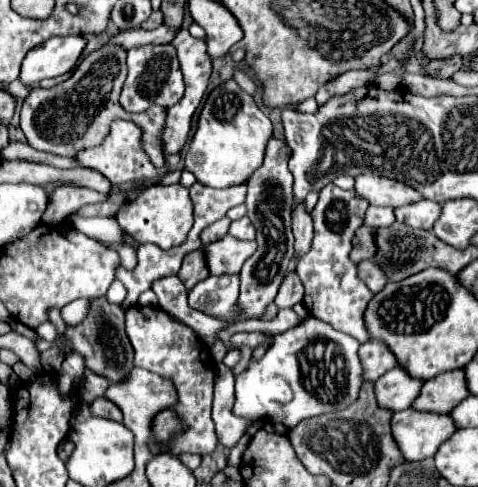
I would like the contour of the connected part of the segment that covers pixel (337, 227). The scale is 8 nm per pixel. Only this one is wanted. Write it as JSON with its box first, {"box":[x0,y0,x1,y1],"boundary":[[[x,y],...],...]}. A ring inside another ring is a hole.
{"box":[297,185,373,343],"boundary":[[[335,185],[325,187],[319,195],[317,207],[311,213],[315,223],[315,237],[313,237],[311,251],[307,253],[307,257],[303,257],[297,263],[297,273],[305,287],[305,297],[303,297],[305,309],[311,315],[331,323],[335,329],[357,337],[359,343],[365,343],[371,339],[363,313],[373,293],[357,277],[357,265],[351,261],[349,253],[353,249],[351,241],[355,237],[355,231],[363,225],[367,207],[369,207],[369,201],[357,195],[355,191],[343,191],[343,189],[337,189]]]}

